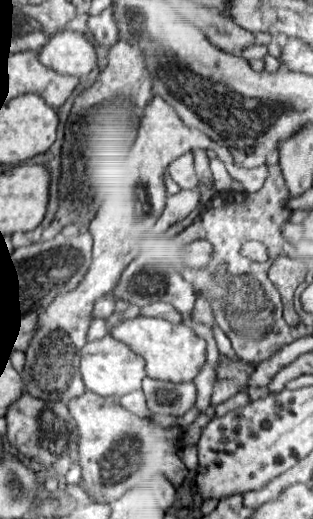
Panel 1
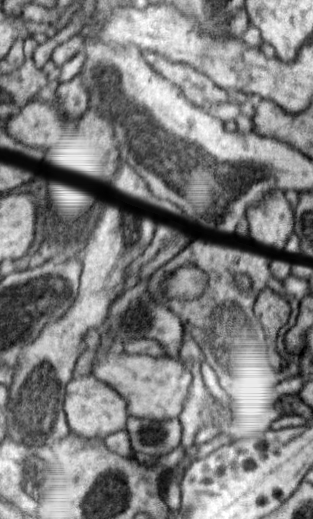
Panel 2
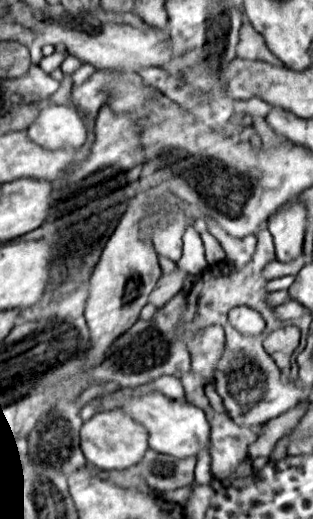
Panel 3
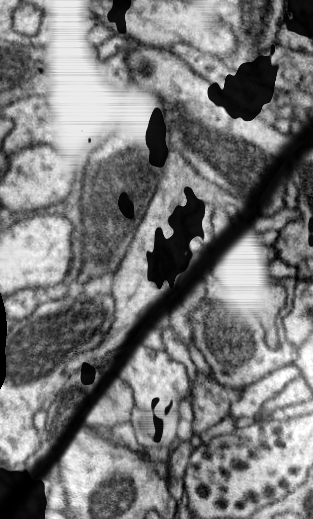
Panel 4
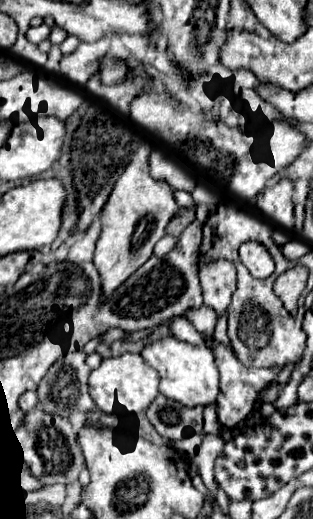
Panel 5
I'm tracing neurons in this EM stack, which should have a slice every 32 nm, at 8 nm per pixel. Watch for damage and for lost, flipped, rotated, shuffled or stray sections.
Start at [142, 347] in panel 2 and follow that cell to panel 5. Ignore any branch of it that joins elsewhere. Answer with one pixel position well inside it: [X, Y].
[179, 326]

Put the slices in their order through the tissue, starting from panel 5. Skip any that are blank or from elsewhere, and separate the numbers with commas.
5, 3, 4, 1, 2

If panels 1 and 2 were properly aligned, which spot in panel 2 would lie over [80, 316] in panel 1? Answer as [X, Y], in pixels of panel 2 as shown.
[67, 351]

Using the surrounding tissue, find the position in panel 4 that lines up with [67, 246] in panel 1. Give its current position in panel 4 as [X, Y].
[88, 303]

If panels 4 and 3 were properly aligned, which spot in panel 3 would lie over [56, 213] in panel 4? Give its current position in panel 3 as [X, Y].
[31, 240]

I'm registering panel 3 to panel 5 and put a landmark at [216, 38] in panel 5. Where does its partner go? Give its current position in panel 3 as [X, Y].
[226, 70]

